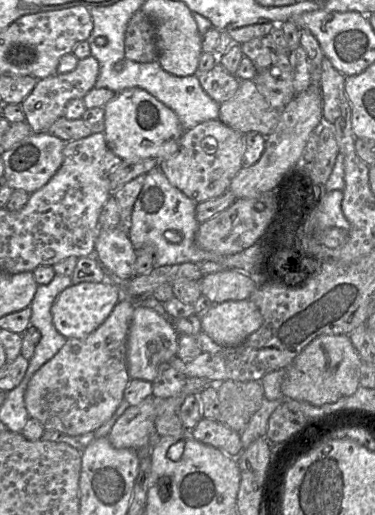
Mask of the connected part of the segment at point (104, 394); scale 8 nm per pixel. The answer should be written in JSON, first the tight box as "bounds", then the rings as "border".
{"bounds":[24,299,134,436],"border":[[[121,299],[97,329],[85,337],[67,339],[59,352],[34,373],[24,396],[30,418],[39,420],[46,430],[69,436],[93,432],[111,418],[131,380],[127,342],[134,309],[130,300]]]}

